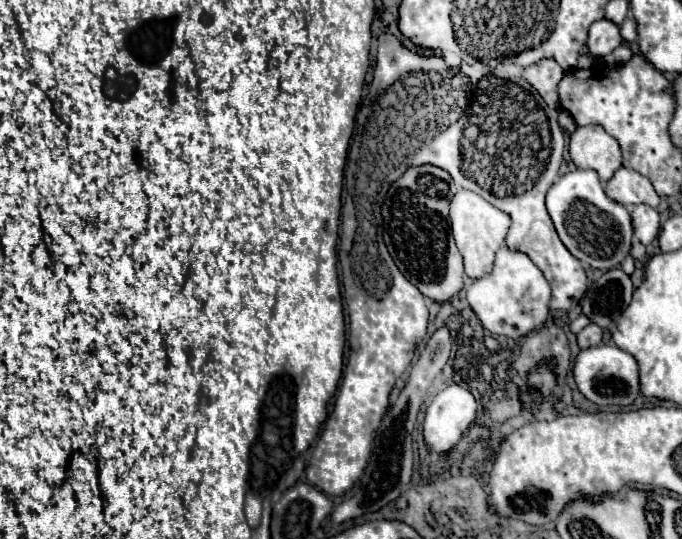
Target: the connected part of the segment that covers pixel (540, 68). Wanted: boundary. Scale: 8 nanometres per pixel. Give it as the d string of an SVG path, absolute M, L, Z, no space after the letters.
M544 58L528 68L524 68L522 76L538 90L538 94L544 98L544 102L550 108L558 108L558 94L556 94L556 84L562 78L562 68L556 64L556 60Z

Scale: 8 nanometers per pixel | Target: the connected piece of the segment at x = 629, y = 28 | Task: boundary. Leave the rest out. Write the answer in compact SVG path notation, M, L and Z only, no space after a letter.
M628 16L624 22L622 22L622 38L624 38L624 42L634 42L636 38L638 38L638 22L632 18L632 16Z

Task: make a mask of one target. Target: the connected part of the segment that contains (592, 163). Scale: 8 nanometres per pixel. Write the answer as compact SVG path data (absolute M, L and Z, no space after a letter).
M582 126L570 138L570 156L578 168L592 168L602 180L610 180L622 166L622 150L602 126Z

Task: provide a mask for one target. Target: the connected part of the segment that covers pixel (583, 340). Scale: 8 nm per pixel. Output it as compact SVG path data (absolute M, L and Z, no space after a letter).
M588 324L582 332L578 332L580 348L590 348L590 346L602 344L602 334L604 334L604 330L598 324Z

